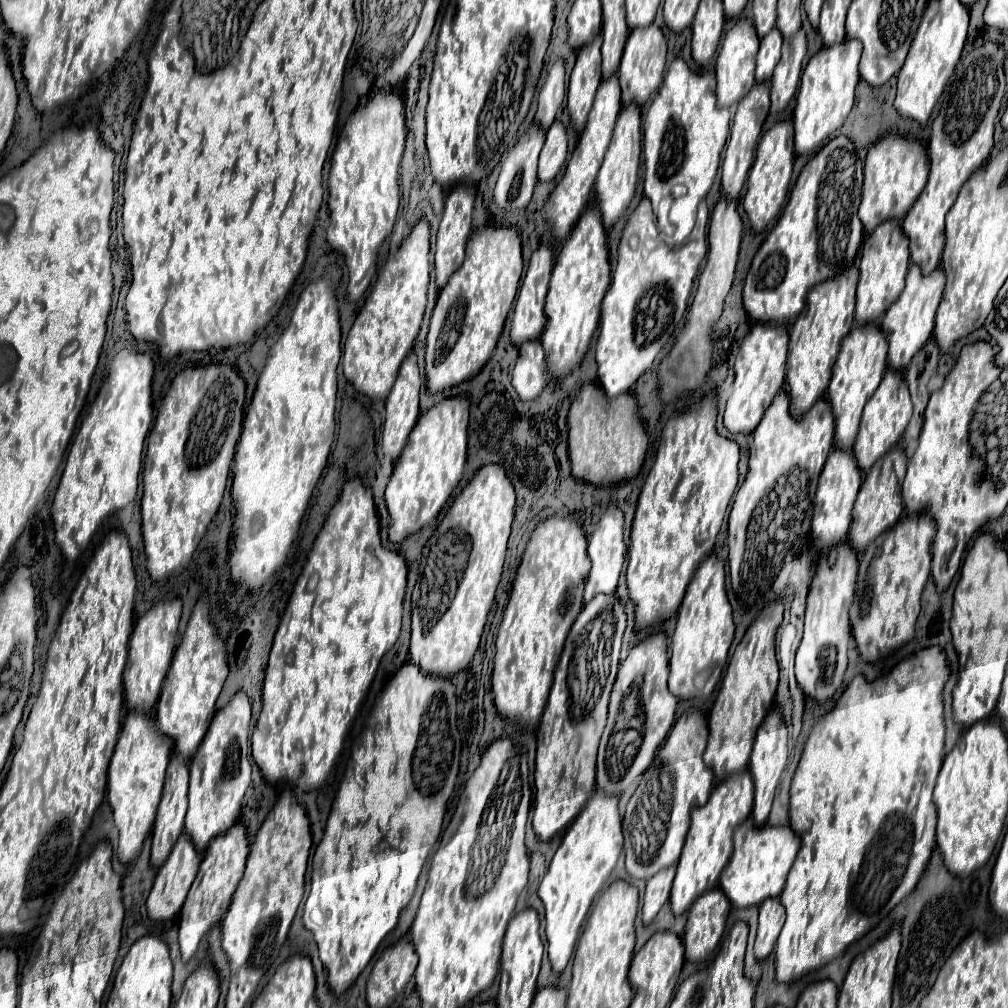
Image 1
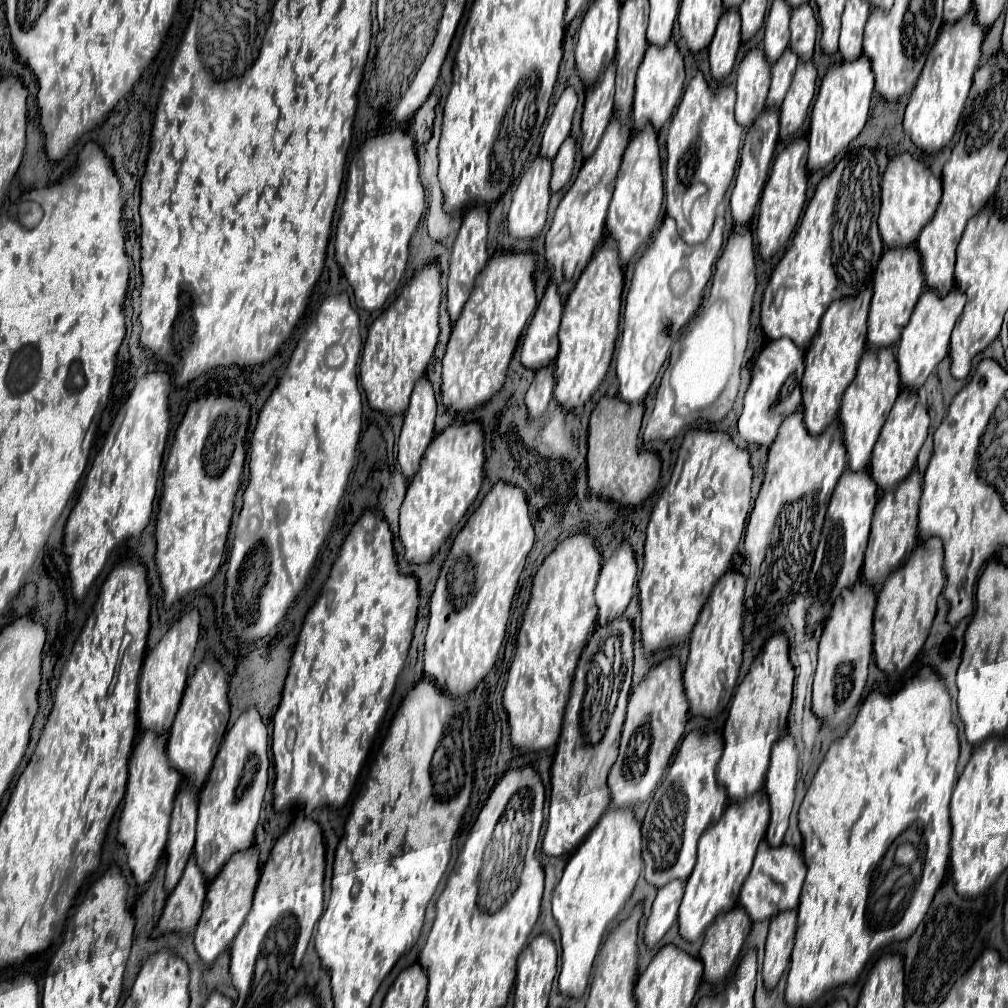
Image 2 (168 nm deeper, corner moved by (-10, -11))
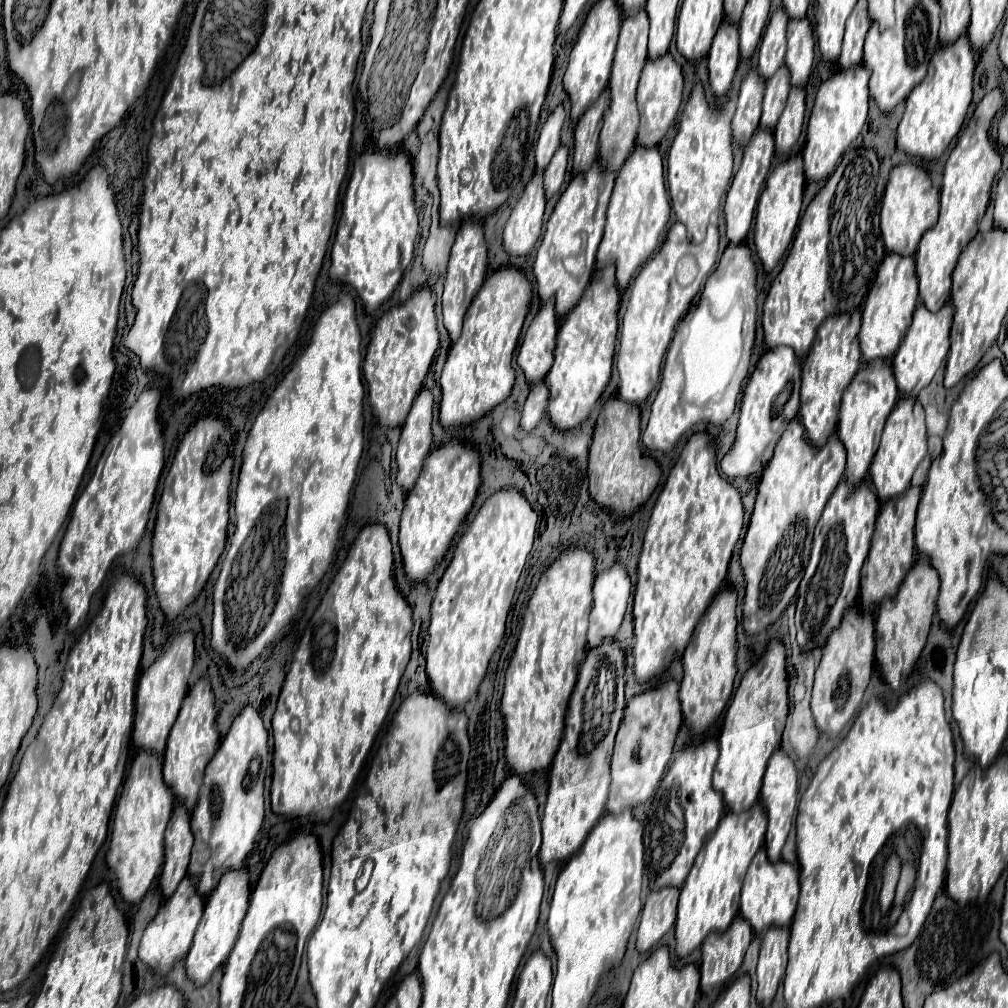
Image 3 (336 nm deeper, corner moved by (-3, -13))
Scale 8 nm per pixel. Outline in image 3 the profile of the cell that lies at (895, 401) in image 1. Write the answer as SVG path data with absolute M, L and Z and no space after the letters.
M899 398L895 404L895 410L891 410L887 418L887 426L883 428L879 450L875 452L875 458L871 462L869 474L875 492L879 494L879 500L885 502L889 498L901 496L911 482L911 476L917 468L917 464L923 460L927 452L927 442L925 442L925 416L923 408L917 404L915 398Z

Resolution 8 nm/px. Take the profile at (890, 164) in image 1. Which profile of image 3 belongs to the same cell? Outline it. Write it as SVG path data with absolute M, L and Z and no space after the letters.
M899 164L891 170L881 200L881 238L885 248L895 254L913 256L925 230L935 226L939 216L939 190L931 184L929 174L915 164Z

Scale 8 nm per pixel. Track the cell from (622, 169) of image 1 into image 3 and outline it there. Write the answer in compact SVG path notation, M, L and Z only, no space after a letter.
M635 146L635 150L629 154L627 162L615 178L613 196L607 210L605 234L597 250L597 268L603 268L607 262L613 262L617 266L617 284L621 290L625 290L629 278L651 258L651 254L661 244L669 214L671 206L663 182L661 154L655 146Z

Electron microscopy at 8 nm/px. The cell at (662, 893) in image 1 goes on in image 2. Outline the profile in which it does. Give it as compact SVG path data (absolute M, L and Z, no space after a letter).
M674 880L658 890L658 896L652 904L652 912L644 928L644 942L648 948L656 946L662 940L662 936L670 930L670 926L676 922L682 894L684 894L682 880Z

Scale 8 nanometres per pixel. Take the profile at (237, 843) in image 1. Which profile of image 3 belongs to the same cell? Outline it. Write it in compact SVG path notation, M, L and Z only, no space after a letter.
M243 868L243 870L227 870L227 874L223 874L223 878L219 880L219 886L205 898L205 912L197 926L189 954L185 958L187 976L197 986L203 986L211 978L215 968L227 960L227 956L237 940L241 922L245 918L245 912L249 906L249 894L251 894L249 872Z

